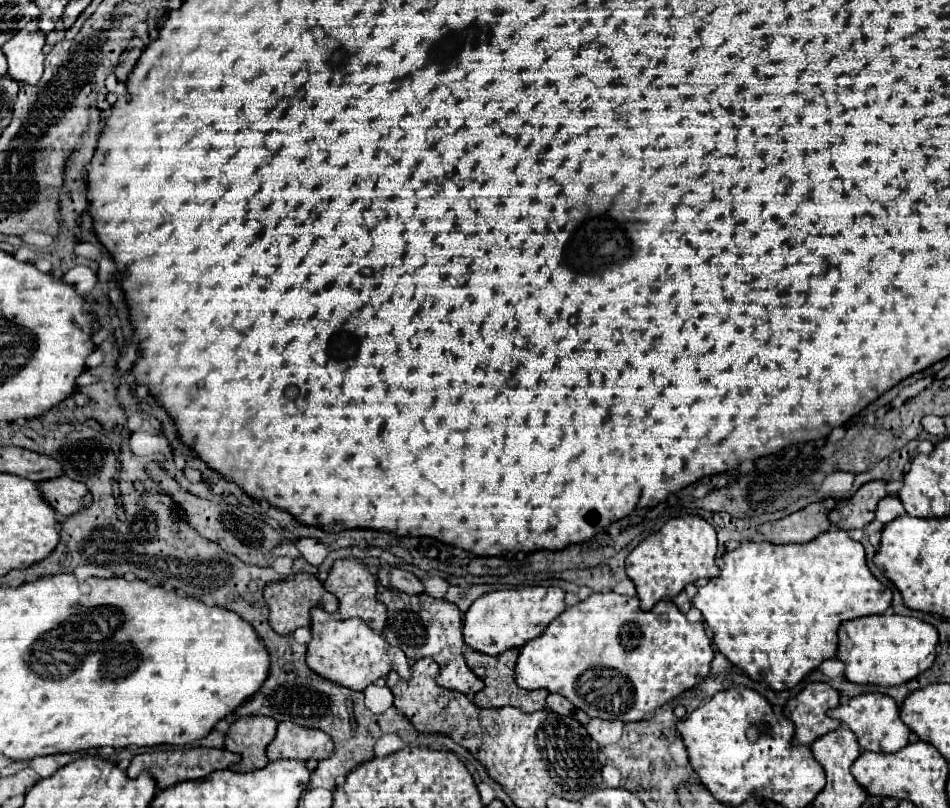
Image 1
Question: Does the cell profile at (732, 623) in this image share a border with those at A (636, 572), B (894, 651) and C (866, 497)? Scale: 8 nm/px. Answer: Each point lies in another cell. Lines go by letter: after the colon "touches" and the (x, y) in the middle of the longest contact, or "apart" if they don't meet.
A: touches (718, 573)
B: touches (851, 619)
C: touches (840, 529)

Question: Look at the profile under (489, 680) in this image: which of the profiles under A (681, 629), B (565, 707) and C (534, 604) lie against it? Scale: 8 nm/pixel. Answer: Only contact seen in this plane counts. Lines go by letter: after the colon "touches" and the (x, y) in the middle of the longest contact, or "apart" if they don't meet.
A: touches (519, 685)
B: touches (545, 700)
C: touches (489, 654)

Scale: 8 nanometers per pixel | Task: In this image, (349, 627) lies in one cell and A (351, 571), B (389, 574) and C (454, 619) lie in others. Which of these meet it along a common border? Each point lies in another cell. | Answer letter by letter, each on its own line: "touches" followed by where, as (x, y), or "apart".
A: touches (360, 620)
B: apart
C: touches (394, 645)

